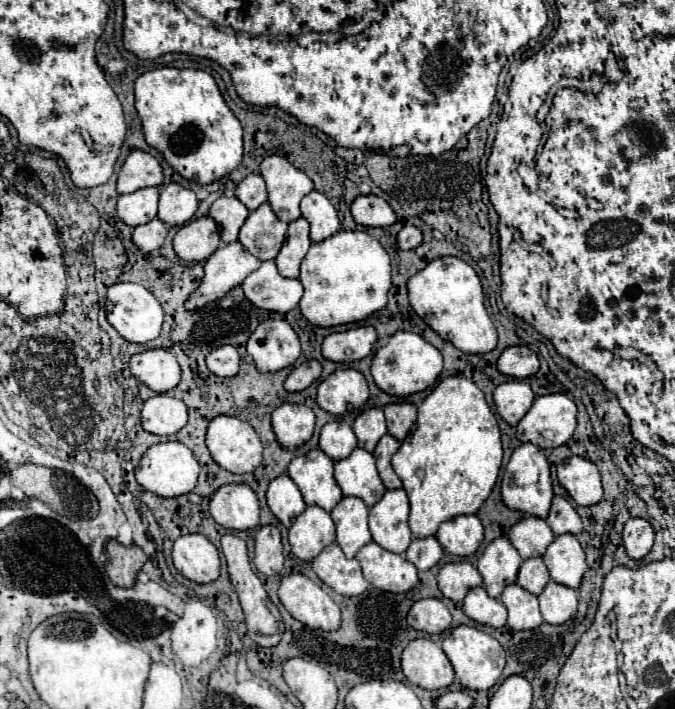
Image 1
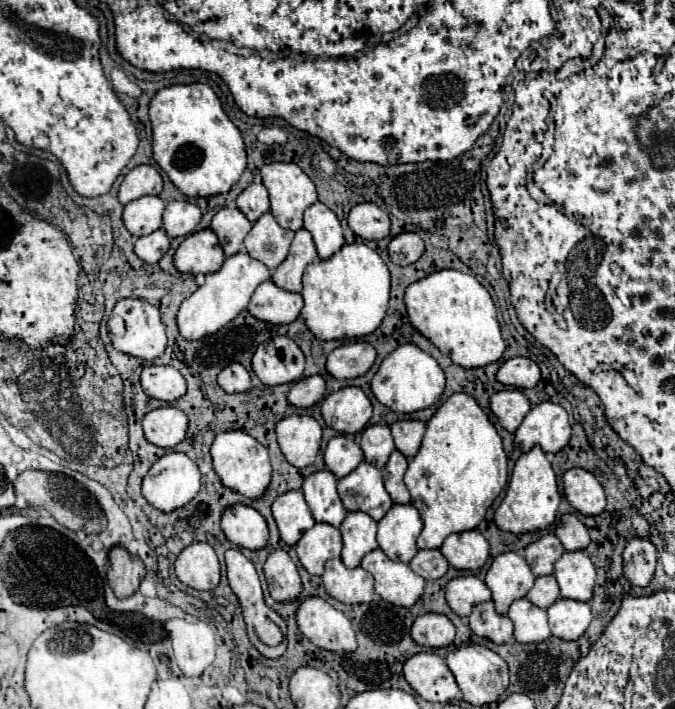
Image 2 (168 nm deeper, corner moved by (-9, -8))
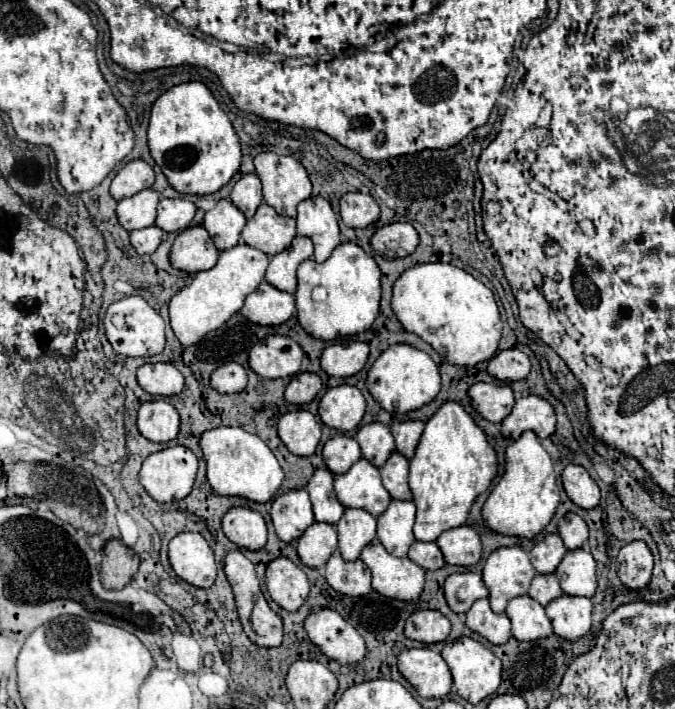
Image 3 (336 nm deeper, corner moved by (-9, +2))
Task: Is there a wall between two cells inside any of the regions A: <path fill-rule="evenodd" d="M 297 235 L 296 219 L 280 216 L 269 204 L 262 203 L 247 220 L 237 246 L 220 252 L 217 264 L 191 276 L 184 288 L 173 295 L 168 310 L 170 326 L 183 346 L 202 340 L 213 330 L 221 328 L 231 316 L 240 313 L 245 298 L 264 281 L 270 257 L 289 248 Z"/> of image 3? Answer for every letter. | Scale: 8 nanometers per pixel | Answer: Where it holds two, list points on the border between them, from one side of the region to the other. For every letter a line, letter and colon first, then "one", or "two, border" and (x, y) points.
A: two, border (241, 242), (260, 249), (269, 257)

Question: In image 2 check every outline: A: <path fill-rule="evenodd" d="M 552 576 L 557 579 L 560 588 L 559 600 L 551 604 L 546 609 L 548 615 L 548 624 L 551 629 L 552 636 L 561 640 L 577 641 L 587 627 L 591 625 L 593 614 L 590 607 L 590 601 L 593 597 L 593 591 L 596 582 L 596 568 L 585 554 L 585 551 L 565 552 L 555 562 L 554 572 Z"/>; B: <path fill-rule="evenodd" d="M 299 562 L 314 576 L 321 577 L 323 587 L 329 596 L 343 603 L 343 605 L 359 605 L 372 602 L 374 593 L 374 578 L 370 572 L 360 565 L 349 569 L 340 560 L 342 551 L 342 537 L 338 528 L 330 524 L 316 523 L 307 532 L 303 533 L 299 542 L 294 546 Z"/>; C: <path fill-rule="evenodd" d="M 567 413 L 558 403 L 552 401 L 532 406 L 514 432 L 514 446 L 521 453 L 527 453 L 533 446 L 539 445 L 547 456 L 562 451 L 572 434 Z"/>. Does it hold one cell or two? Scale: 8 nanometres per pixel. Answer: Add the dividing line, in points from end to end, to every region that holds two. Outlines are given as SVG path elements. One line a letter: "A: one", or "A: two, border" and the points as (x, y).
A: two, border (560, 597), (574, 599), (588, 602)
B: two, border (339, 558), (334, 557), (330, 559), (324, 565), (321, 576)
C: one

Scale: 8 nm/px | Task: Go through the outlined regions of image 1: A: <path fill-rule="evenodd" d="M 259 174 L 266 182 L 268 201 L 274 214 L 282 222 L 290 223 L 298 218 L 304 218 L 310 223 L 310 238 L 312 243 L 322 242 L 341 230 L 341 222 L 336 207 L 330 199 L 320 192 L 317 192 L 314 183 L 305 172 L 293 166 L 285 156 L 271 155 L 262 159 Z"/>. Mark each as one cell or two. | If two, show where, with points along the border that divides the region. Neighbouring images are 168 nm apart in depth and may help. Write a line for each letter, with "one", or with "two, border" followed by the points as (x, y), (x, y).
A: two, border (314, 190), (312, 189), (299, 202), (301, 217)

